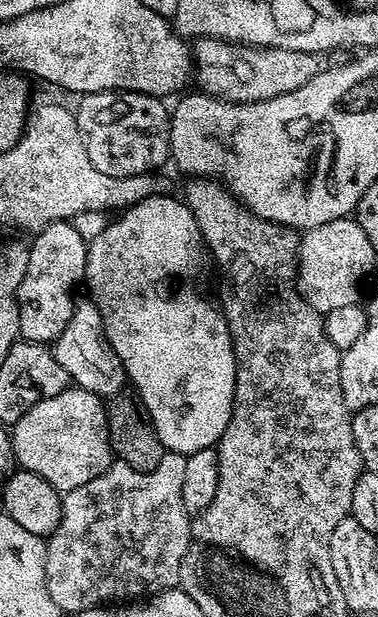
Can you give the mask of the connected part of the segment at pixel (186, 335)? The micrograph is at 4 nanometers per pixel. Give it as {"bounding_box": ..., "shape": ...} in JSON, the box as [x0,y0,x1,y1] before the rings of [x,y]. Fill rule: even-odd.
{"bounding_box":[84,195,238,455],"shape":[[[159,195],[149,197],[140,203],[131,205],[121,215],[115,216],[104,227],[100,235],[96,235],[94,241],[89,242],[86,251],[86,276],[84,286],[90,292],[93,308],[97,309],[102,317],[102,326],[106,332],[106,339],[110,346],[120,355],[120,363],[124,363],[129,384],[134,385],[137,400],[140,402],[145,414],[154,424],[156,435],[160,439],[163,450],[171,453],[189,455],[205,449],[214,449],[218,441],[224,435],[228,427],[228,419],[232,415],[234,406],[234,388],[236,387],[236,375],[238,364],[234,358],[234,341],[230,337],[230,327],[220,308],[219,302],[210,298],[206,290],[206,261],[208,262],[208,250],[206,242],[200,235],[200,227],[192,215],[192,211],[186,206],[185,200],[174,198],[174,195]]]}

